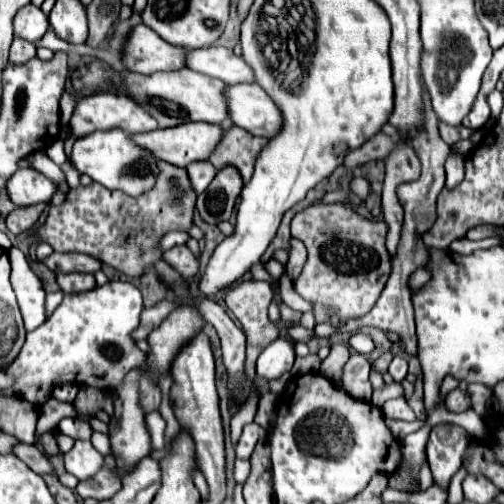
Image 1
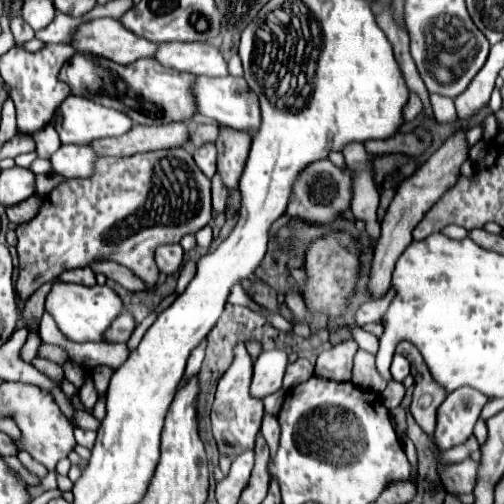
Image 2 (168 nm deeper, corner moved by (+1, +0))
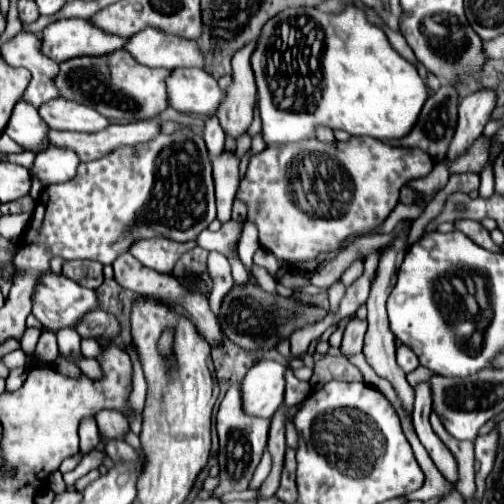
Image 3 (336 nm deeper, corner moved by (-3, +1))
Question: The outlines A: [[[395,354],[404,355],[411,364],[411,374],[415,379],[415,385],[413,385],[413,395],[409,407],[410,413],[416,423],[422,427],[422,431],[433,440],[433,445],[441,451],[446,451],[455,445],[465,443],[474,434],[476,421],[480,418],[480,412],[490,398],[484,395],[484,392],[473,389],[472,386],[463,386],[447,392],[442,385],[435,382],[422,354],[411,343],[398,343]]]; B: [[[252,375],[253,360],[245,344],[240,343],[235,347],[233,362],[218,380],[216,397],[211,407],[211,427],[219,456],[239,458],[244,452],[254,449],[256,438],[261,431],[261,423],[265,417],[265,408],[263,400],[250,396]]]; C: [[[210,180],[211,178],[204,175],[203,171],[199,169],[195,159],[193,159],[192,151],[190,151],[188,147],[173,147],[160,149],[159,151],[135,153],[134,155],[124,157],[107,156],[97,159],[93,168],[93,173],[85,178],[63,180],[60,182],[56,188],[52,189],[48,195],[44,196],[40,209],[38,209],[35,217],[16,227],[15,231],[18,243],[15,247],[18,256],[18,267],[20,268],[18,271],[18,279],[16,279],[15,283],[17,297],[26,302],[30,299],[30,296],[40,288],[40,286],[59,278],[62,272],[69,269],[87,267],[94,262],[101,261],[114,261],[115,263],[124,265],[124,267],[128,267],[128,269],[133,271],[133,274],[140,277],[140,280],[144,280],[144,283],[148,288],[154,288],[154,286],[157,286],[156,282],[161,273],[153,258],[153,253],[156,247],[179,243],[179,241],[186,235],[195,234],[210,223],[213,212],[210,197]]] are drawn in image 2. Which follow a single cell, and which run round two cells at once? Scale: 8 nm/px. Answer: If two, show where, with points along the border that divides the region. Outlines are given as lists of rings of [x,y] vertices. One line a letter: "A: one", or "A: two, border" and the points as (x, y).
A: two, border (447, 392), (437, 407), (433, 439)
B: one
C: one

